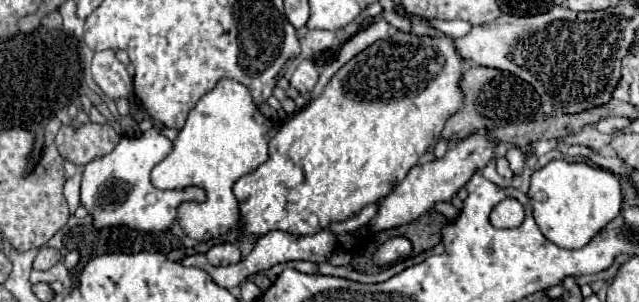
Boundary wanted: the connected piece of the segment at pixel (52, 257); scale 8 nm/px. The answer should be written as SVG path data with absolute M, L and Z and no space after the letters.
M43 246L43 248L39 248L39 254L37 254L35 262L33 262L33 268L35 270L49 270L49 268L53 268L59 262L61 262L59 250L49 248L49 246Z

